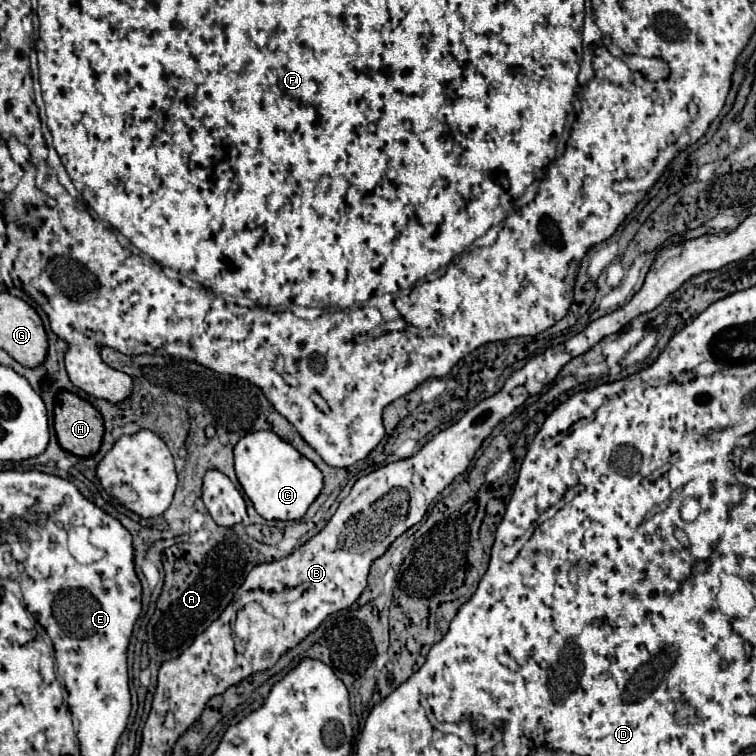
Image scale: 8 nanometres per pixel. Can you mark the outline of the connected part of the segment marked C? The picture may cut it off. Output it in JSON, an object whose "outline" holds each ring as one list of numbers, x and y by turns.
{"outline":[[253,431,237,441,235,473,245,495,263,519,301,519,323,489,323,475,315,463,305,459,305,455,279,435,273,435,273,431]]}

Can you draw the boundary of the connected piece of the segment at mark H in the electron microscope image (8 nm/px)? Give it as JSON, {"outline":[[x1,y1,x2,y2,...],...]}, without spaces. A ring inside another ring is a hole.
{"outline":[[61,391,55,399,55,433,65,451,91,457,103,441,103,417,89,401]]}

